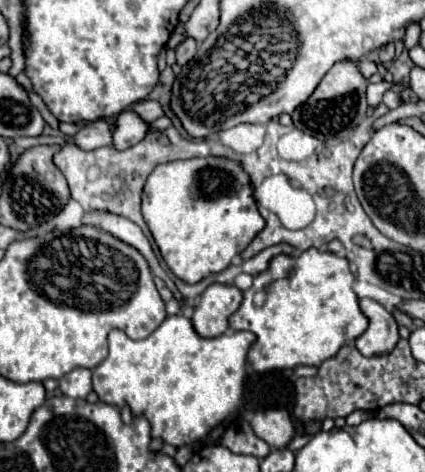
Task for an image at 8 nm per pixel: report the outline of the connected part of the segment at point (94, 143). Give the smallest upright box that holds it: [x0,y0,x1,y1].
[75,120,113,150]

